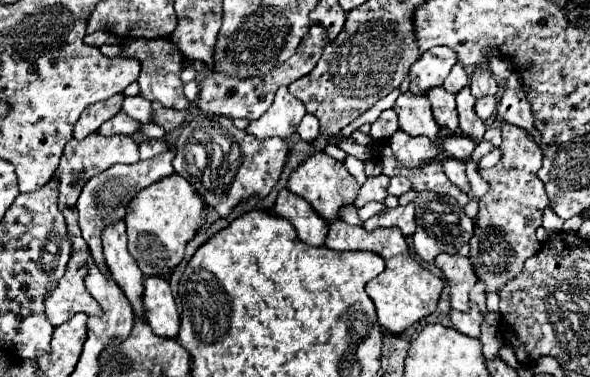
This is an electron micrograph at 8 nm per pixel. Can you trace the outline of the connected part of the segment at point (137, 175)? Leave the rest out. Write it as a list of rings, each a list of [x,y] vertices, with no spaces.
[[[167,150],[167,152],[163,152],[163,154],[159,154],[157,158],[151,158],[151,160],[139,160],[135,164],[117,164],[117,166],[111,166],[109,170],[105,170],[105,172],[93,176],[85,184],[85,188],[83,188],[83,192],[77,200],[79,226],[81,226],[81,234],[83,234],[85,242],[89,244],[89,250],[91,250],[95,262],[101,264],[105,272],[107,272],[107,264],[105,264],[105,258],[103,258],[103,252],[101,252],[101,230],[109,222],[125,218],[125,206],[139,190],[151,186],[153,182],[157,182],[165,176],[171,176],[173,174],[173,164],[171,164],[173,158],[175,158],[175,152]]]

